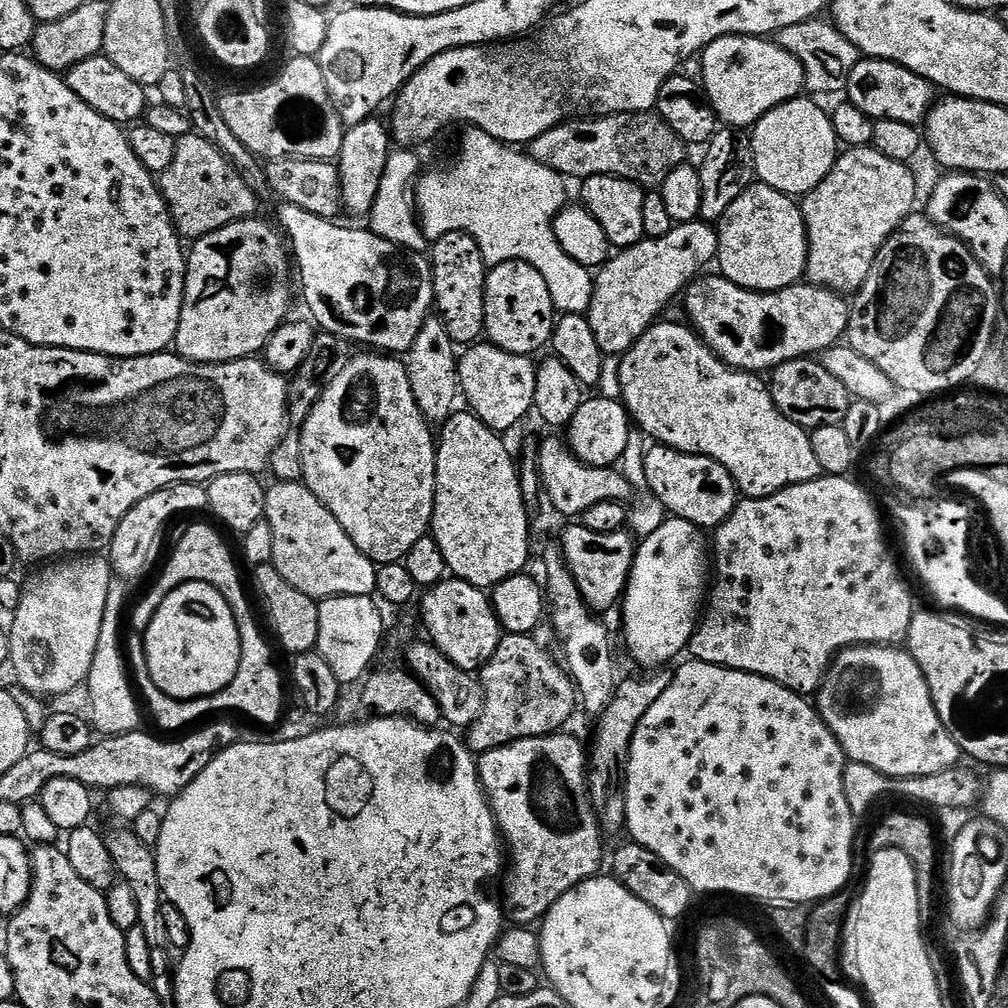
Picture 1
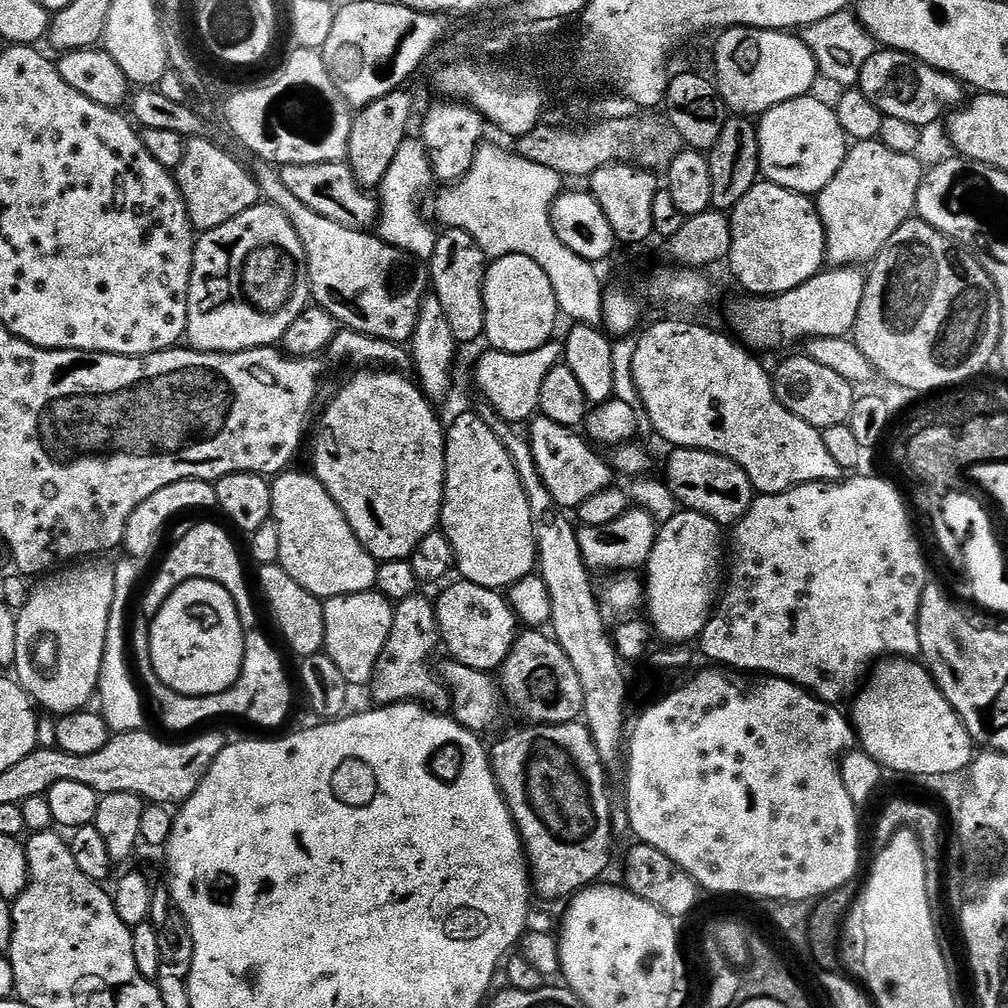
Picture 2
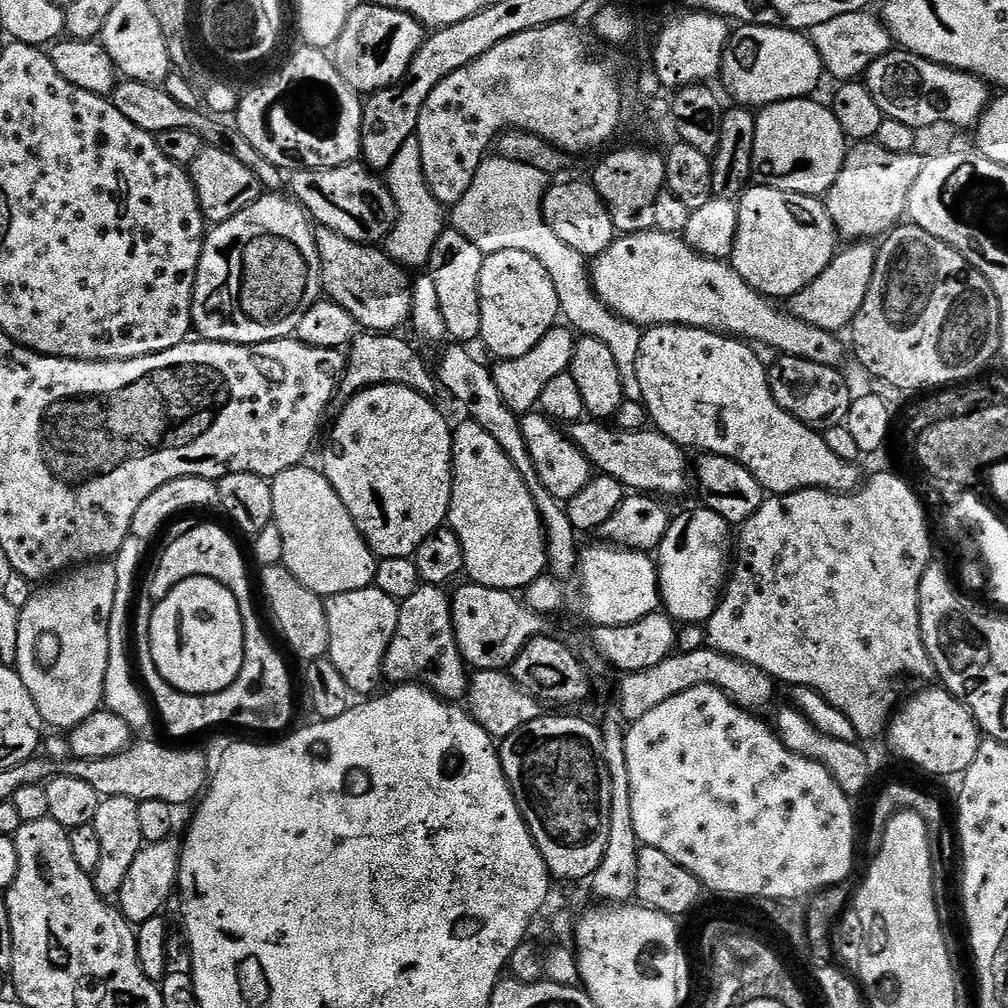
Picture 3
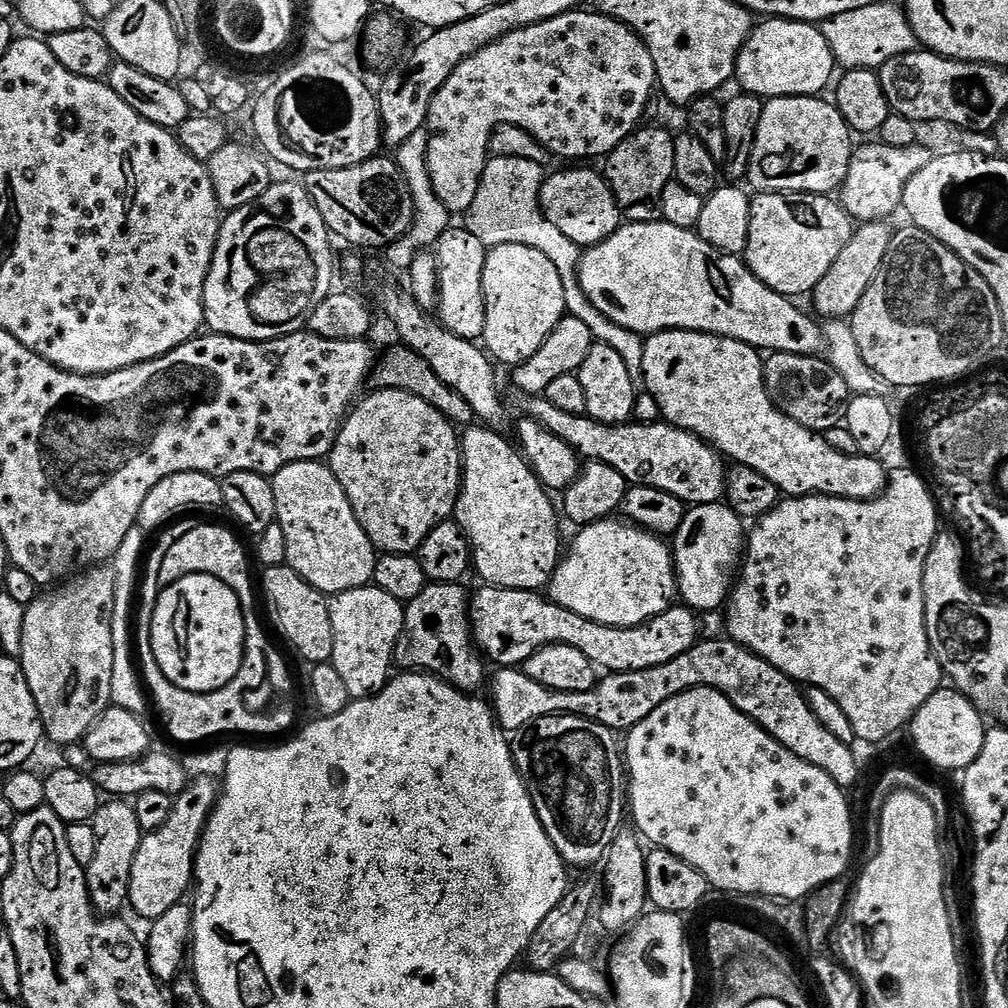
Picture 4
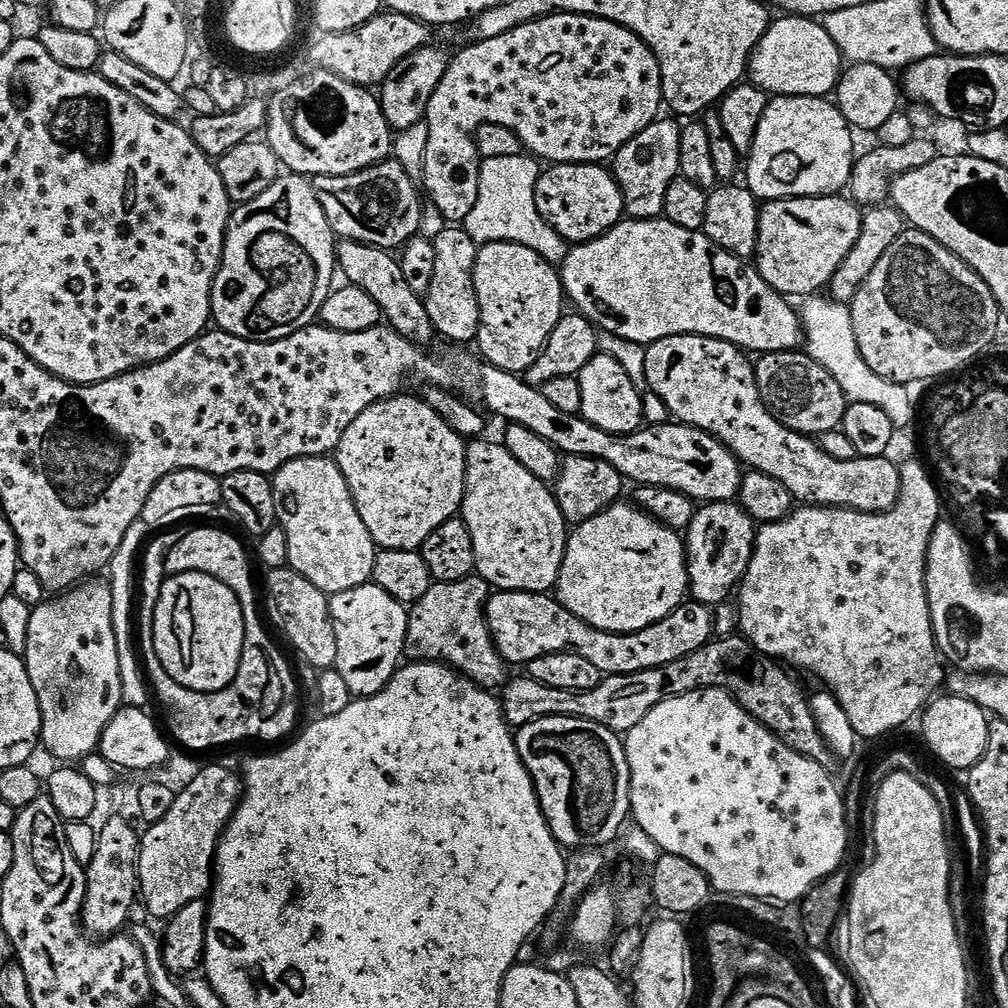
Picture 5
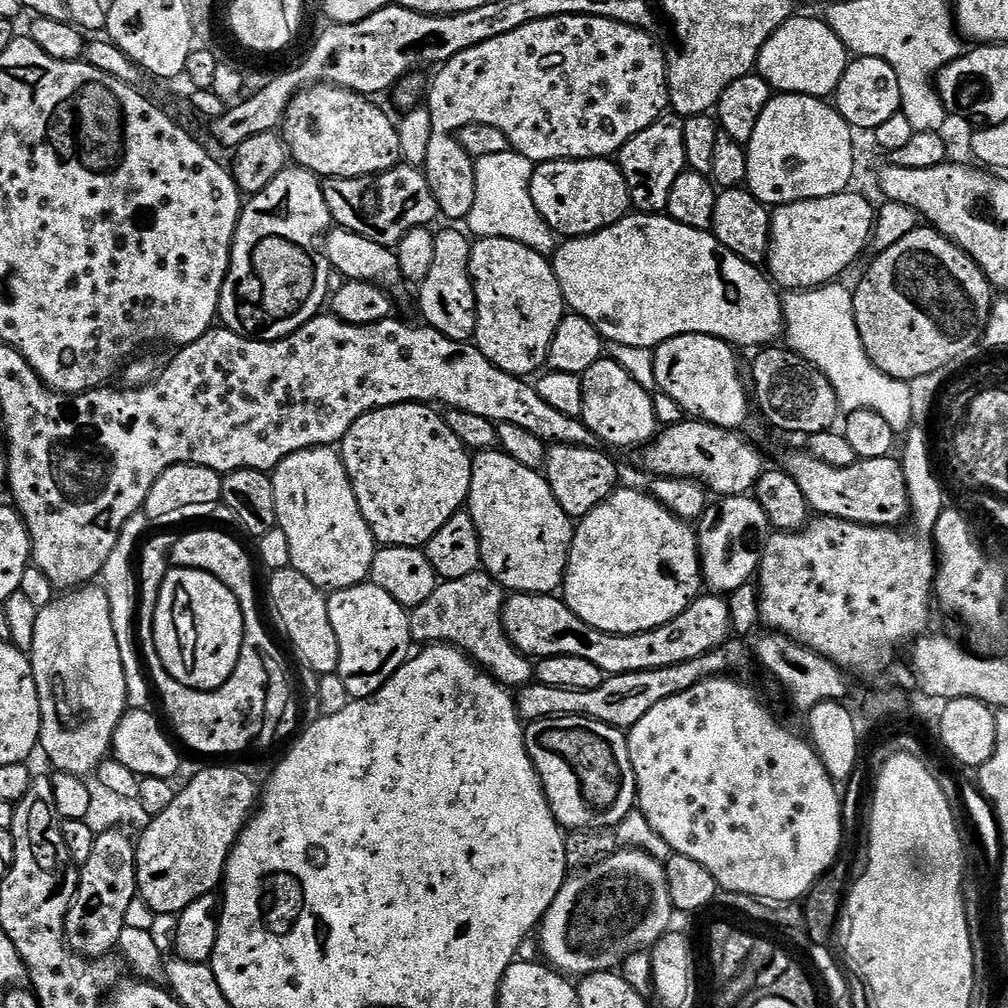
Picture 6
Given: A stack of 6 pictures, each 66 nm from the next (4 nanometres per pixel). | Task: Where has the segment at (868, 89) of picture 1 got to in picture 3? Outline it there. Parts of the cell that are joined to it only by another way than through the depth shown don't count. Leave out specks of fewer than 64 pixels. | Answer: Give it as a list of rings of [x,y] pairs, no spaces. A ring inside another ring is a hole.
[[[903,50],[887,52],[875,60],[868,67],[866,83],[887,119],[906,122],[906,126],[917,130],[932,128],[935,124],[957,124],[960,128],[975,129],[990,103],[989,85],[977,76],[923,60]]]

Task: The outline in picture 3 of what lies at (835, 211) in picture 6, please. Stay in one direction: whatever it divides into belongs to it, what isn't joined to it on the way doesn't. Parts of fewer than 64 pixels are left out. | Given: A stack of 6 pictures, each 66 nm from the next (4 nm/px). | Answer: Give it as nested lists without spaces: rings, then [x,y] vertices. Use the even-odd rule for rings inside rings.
[[[757,183],[744,189],[736,209],[738,234],[730,263],[732,269],[763,296],[797,296],[826,270],[838,251],[838,233],[823,199]]]

